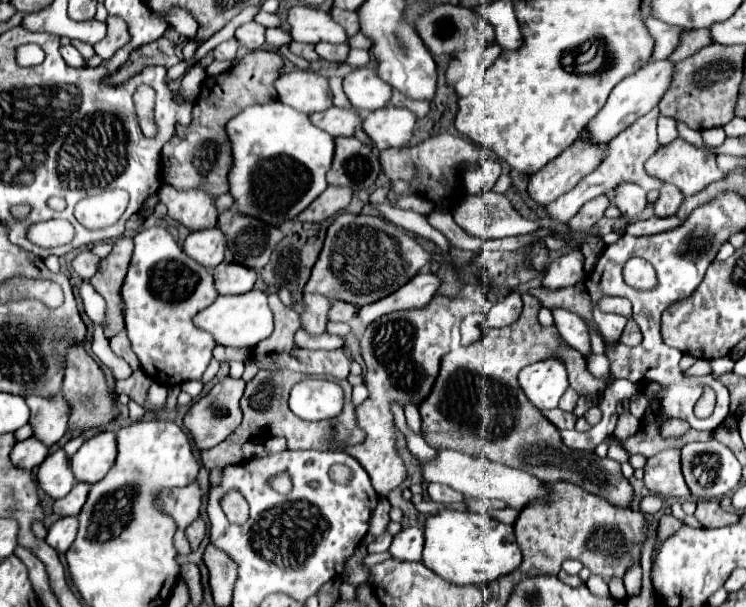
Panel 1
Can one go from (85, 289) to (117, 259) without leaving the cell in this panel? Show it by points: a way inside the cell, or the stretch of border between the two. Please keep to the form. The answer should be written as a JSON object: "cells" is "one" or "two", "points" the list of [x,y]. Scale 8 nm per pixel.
{"cells":"two","points":[[88,280],[88,282],[94,287],[94,290],[106,301],[107,331],[105,331]]}

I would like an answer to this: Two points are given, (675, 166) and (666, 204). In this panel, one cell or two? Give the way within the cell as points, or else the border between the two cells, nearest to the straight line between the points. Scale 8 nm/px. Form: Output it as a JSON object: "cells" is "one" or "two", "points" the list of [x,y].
{"cells":"two","points":[[663,183],[674,184],[674,186],[677,186],[681,190],[681,193],[685,197]]}

